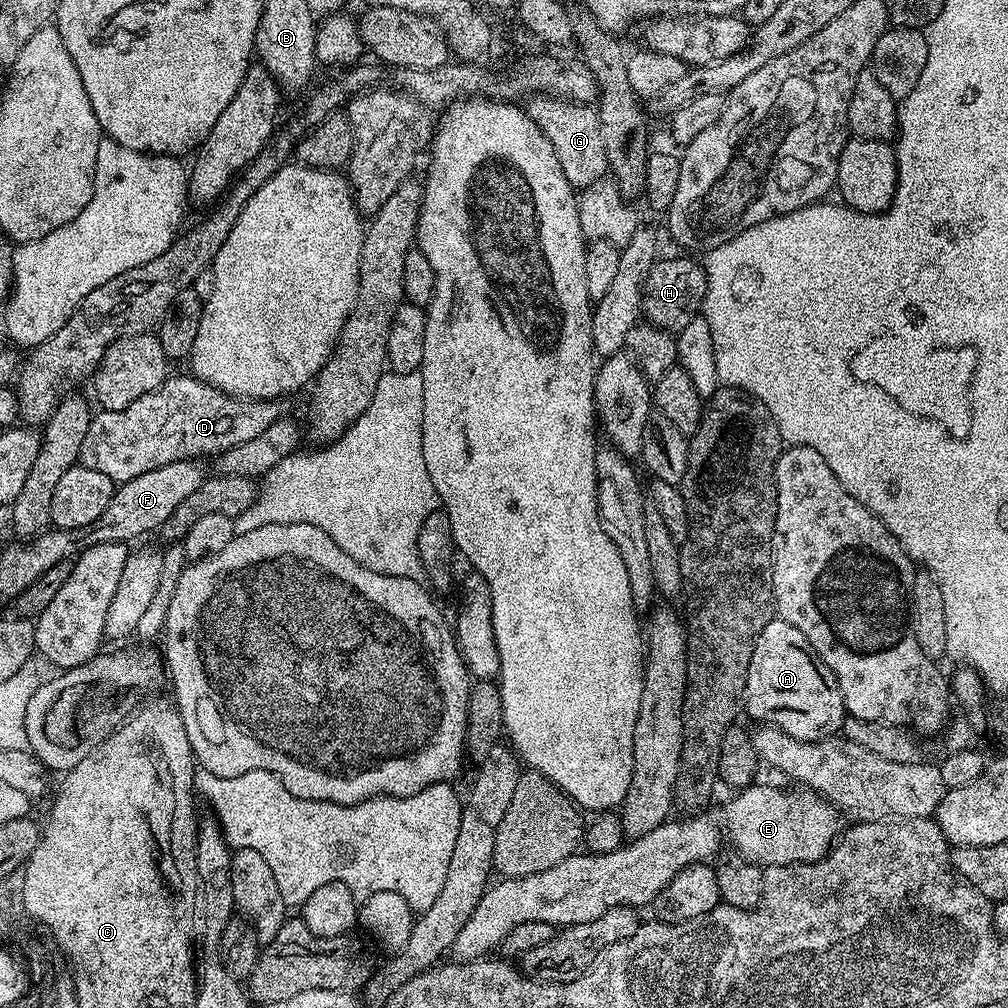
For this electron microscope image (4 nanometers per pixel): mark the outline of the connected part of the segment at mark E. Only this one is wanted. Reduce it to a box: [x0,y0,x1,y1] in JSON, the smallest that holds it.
[720,783,842,868]

